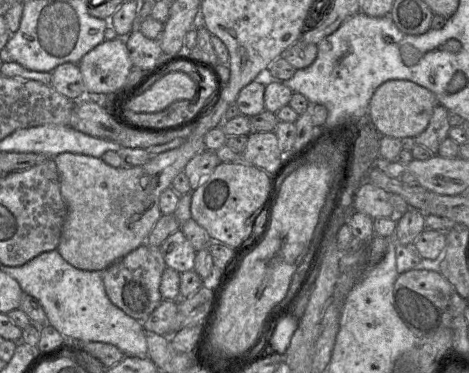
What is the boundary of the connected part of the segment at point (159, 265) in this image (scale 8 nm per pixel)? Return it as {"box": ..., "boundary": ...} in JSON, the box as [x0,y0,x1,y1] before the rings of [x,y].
{"box":[102,243,166,321],"boundary":[[[144,243],[102,271],[106,294],[126,314],[145,321],[163,300],[160,283],[166,267],[160,247]]]}

